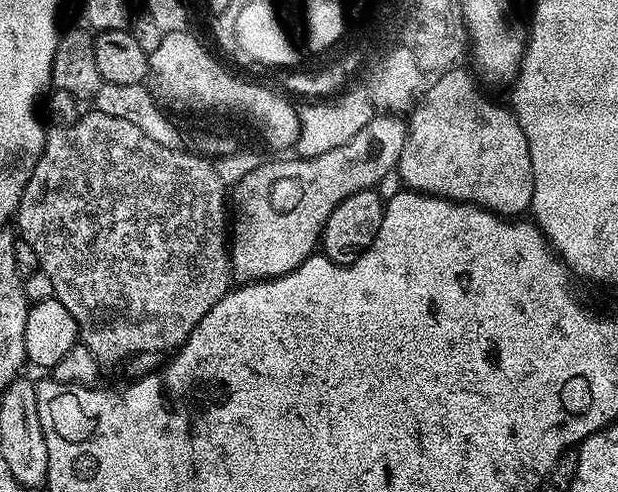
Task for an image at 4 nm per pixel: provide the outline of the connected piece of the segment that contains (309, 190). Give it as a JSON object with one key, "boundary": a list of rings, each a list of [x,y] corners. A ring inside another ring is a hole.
{"boundary":[[[376,115],[367,126],[363,127],[353,139],[349,139],[343,146],[335,147],[325,154],[316,157],[296,156],[295,161],[269,161],[260,163],[255,170],[250,171],[240,182],[233,187],[233,224],[229,229],[229,252],[231,254],[231,272],[234,280],[239,283],[250,283],[253,281],[269,281],[272,277],[280,277],[289,271],[293,271],[299,266],[306,257],[312,256],[316,252],[317,246],[320,244],[323,236],[323,224],[329,219],[329,215],[333,215],[333,211],[337,207],[337,203],[341,203],[345,199],[349,199],[349,195],[353,195],[357,191],[365,191],[378,186],[379,181],[385,175],[396,172],[399,156],[405,147],[405,139],[407,138],[407,121],[399,115]]]}

